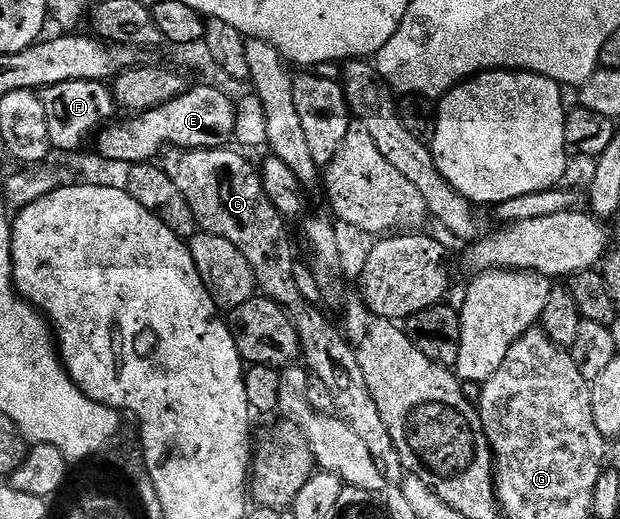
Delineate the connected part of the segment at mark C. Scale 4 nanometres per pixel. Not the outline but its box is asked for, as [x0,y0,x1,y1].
[160,148,406,483]

